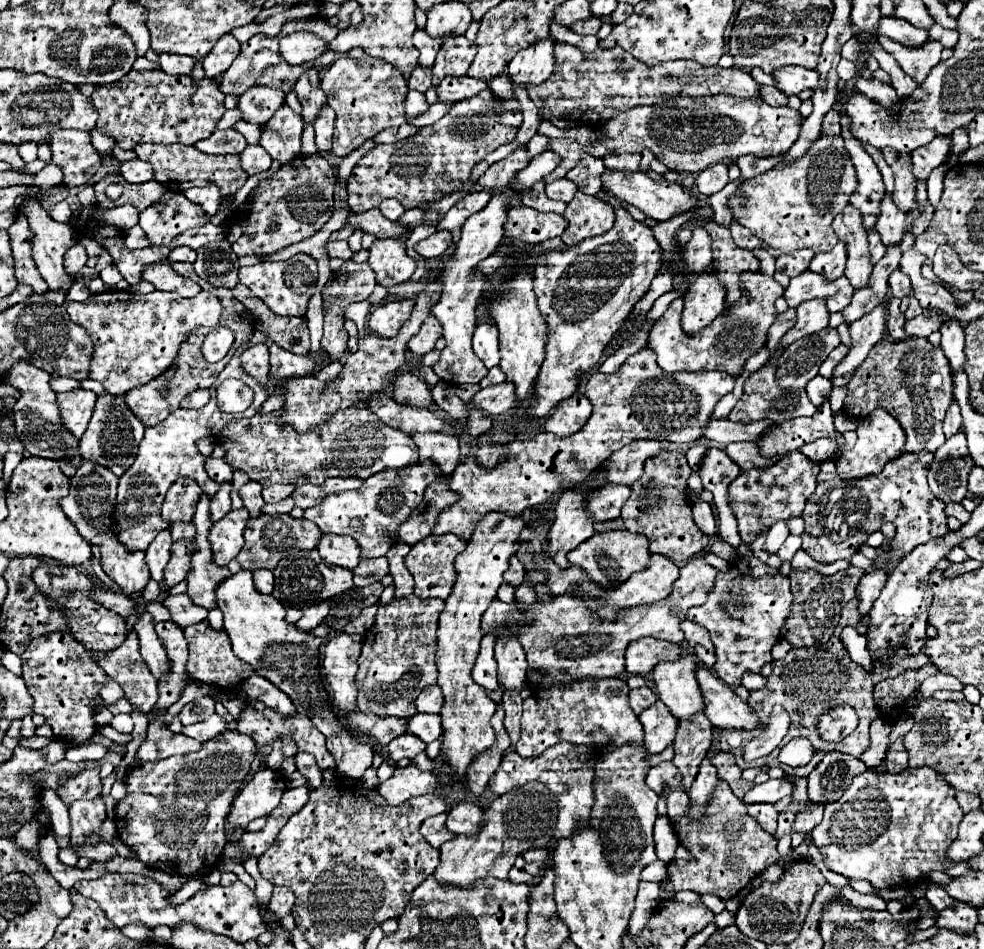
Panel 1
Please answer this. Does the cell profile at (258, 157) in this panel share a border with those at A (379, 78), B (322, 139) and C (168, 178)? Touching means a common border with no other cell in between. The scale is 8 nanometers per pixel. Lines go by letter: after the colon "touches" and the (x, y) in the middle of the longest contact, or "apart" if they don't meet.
A: apart
B: apart
C: touches (241, 166)

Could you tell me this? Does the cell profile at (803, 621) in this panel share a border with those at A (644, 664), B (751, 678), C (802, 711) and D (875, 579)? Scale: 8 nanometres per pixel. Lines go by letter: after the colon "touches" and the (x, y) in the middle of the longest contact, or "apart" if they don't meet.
A: apart
B: apart
C: touches (833, 629)
D: touches (858, 582)

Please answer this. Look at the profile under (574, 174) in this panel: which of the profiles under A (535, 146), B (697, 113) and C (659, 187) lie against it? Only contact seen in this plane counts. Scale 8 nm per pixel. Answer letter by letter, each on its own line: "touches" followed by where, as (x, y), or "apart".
A: apart
B: touches (580, 158)
C: touches (599, 178)

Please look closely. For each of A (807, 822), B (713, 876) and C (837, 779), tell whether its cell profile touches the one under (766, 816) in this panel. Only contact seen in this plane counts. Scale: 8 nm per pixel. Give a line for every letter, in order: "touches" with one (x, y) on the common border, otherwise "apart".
A: apart
B: touches (757, 822)
C: apart

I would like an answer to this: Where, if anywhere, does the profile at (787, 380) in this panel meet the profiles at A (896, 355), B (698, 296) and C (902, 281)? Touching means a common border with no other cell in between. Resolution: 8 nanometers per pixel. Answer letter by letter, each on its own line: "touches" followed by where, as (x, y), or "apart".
A: apart
B: apart
C: apart

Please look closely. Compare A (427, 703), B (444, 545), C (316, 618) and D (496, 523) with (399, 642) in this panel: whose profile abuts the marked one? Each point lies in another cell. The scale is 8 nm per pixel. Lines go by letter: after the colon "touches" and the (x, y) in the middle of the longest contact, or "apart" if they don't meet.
A: touches (419, 694)
B: touches (427, 598)
C: apart
D: touches (436, 641)

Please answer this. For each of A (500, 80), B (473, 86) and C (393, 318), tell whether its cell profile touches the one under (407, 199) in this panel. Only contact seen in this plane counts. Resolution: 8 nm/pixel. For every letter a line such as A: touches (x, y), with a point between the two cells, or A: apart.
A: touches (493, 92)
B: touches (472, 96)
C: apart

